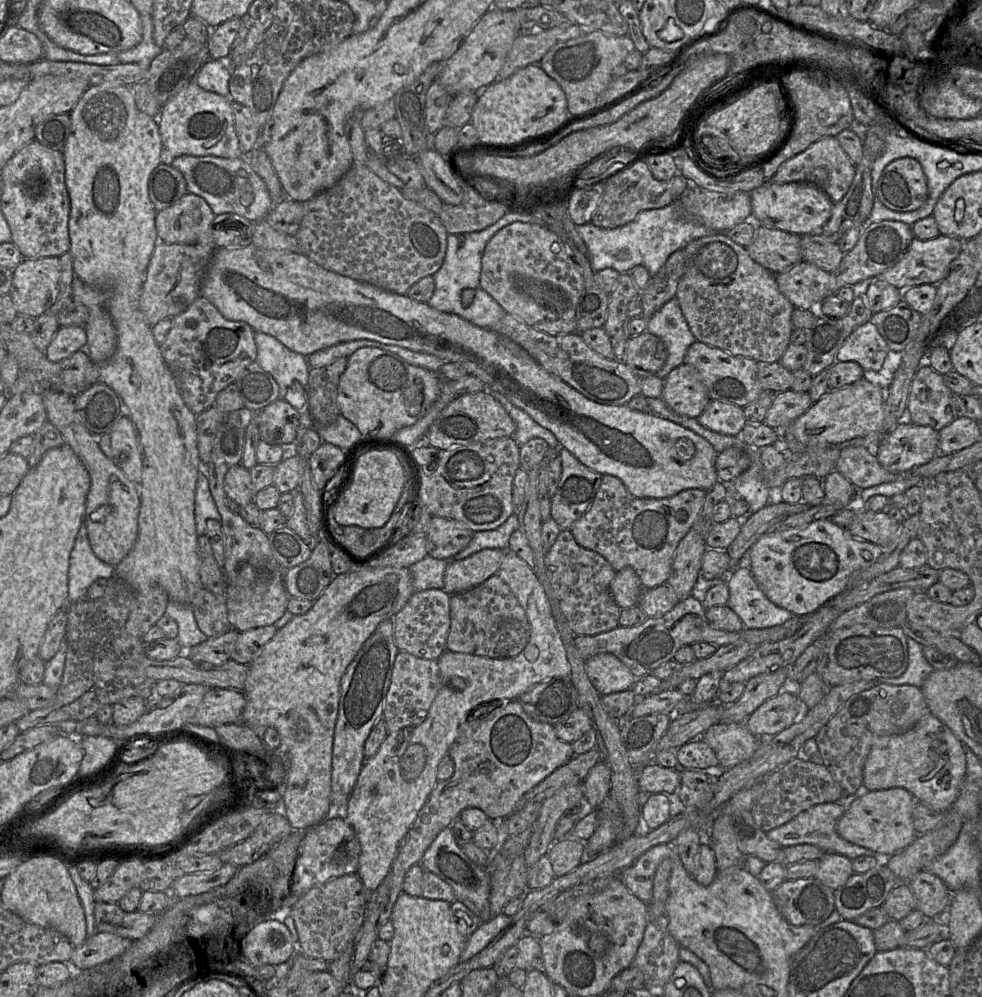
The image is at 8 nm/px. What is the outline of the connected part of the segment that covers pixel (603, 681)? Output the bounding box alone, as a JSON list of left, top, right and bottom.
[585,653,637,696]

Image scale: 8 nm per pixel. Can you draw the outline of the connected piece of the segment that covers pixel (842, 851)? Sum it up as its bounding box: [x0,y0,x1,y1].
[766,802,882,860]

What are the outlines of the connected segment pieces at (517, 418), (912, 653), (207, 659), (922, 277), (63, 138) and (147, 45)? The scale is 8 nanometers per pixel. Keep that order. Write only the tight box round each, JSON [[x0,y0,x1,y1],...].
[[489,390,561,449],[874,637,934,687],[185,629,239,666],[877,234,962,293],[35,114,70,152],[118,13,163,67]]

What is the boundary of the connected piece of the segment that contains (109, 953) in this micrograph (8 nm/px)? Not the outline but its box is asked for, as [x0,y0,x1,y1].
[69,932,131,971]

